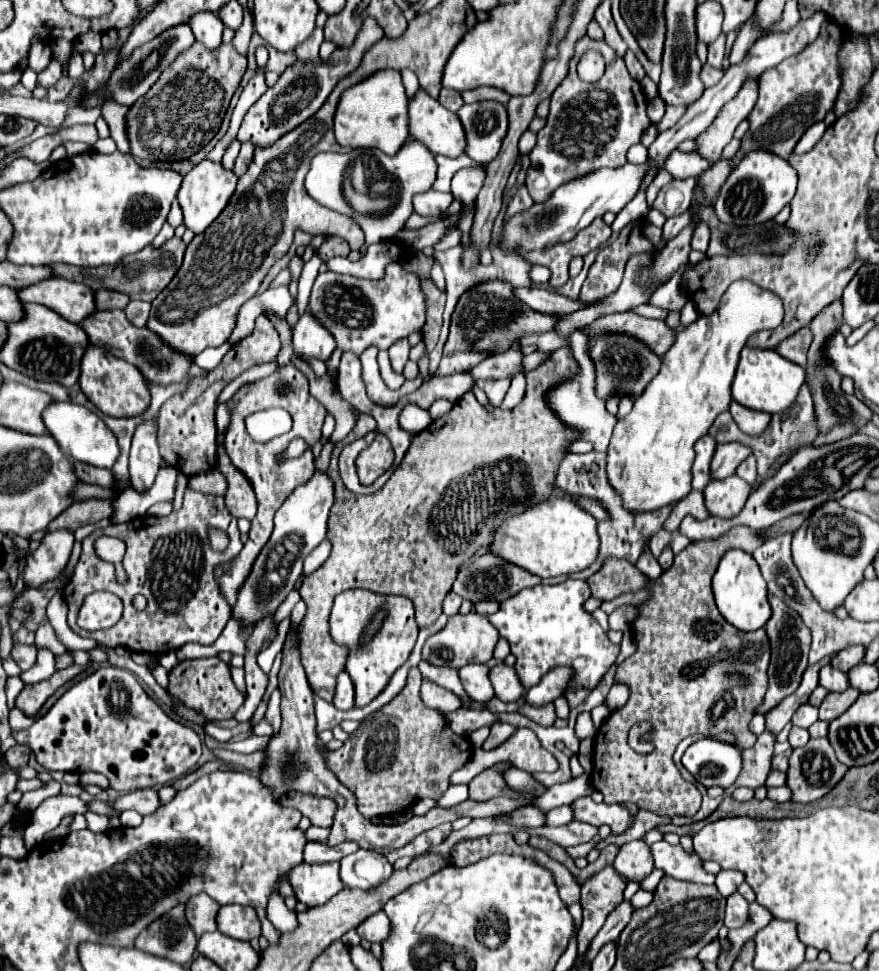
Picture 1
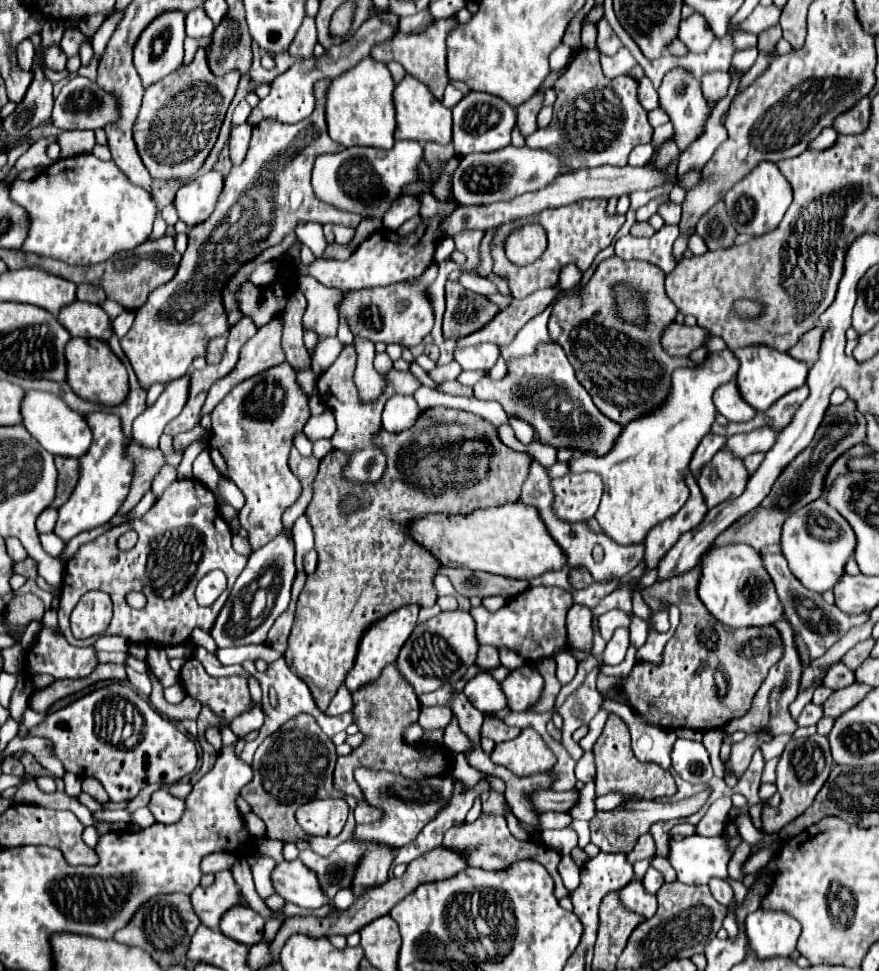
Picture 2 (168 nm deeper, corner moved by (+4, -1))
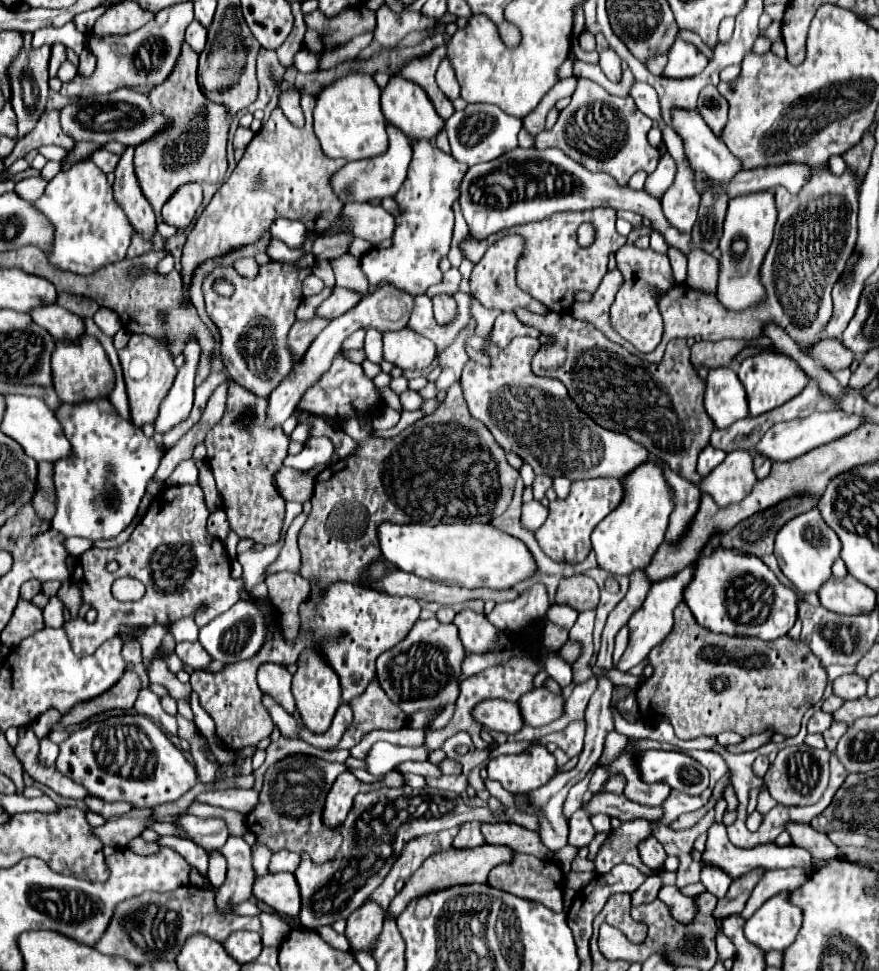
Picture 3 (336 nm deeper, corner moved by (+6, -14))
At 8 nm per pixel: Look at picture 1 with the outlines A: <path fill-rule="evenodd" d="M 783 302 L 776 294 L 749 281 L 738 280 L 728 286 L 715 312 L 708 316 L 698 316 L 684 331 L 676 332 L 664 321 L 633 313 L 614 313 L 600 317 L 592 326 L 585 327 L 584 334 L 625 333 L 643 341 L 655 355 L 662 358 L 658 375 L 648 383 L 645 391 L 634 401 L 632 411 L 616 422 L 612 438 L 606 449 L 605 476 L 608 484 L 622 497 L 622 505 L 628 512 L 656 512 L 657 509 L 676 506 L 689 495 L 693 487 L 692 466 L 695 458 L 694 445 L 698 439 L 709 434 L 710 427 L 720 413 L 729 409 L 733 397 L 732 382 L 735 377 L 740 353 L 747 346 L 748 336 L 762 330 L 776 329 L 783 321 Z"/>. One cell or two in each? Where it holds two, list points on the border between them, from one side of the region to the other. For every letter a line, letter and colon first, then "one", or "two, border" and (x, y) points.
A: two, border (677, 332), (674, 343), (660, 357)

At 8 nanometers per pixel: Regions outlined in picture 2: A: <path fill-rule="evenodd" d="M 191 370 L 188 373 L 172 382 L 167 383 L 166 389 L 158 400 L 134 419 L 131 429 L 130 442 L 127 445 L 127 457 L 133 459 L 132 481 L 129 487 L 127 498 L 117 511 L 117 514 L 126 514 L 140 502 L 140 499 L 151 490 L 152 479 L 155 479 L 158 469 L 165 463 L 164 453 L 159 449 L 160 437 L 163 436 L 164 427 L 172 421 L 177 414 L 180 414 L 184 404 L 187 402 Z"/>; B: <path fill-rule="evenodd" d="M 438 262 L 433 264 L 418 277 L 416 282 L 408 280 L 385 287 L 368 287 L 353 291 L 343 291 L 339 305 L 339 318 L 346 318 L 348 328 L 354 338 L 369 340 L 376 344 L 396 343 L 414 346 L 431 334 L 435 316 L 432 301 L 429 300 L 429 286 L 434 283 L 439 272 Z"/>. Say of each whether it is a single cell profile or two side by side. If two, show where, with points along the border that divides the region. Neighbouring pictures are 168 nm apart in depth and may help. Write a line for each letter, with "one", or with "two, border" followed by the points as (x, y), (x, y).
A: two, border (130, 441), (139, 442), (147, 448), (158, 447)
B: one

